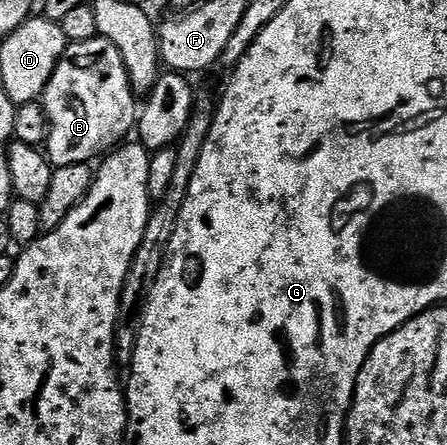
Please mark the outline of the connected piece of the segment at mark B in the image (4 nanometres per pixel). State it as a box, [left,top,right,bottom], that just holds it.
[40,37,140,167]

